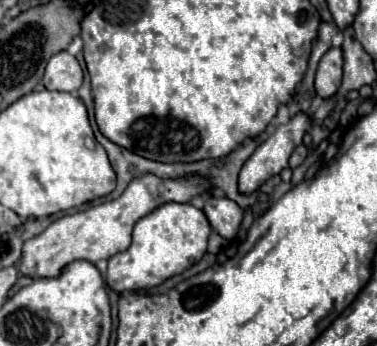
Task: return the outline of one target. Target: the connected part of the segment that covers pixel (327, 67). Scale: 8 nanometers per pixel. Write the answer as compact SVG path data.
M332 47L326 51L326 55L322 57L318 65L316 81L314 81L318 97L326 99L338 91L340 81L342 81L342 63L344 63L344 57L342 57L340 47Z

